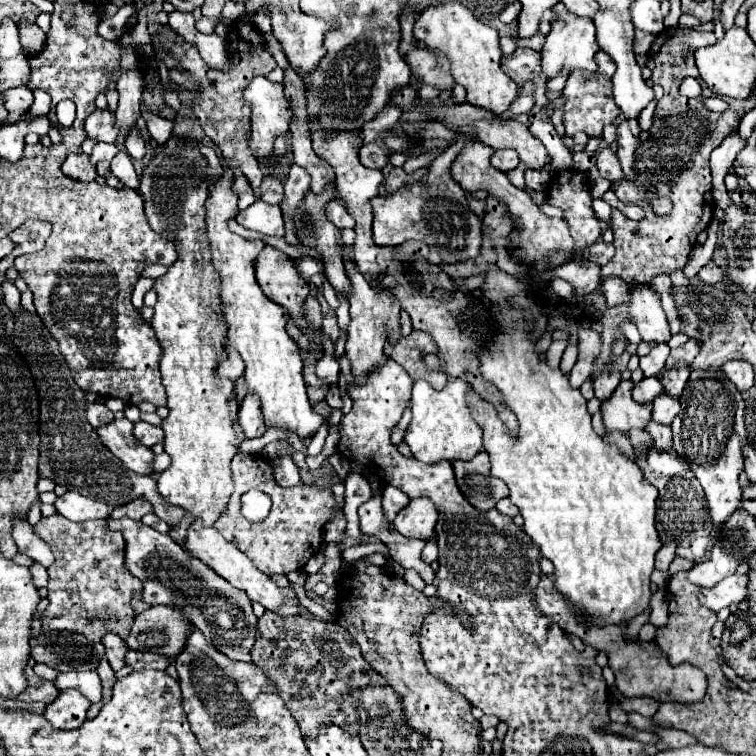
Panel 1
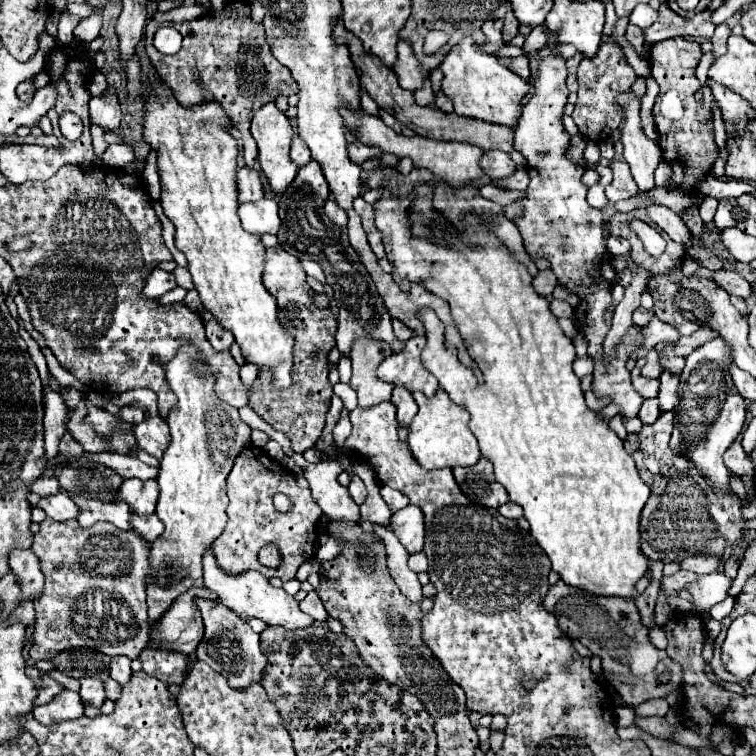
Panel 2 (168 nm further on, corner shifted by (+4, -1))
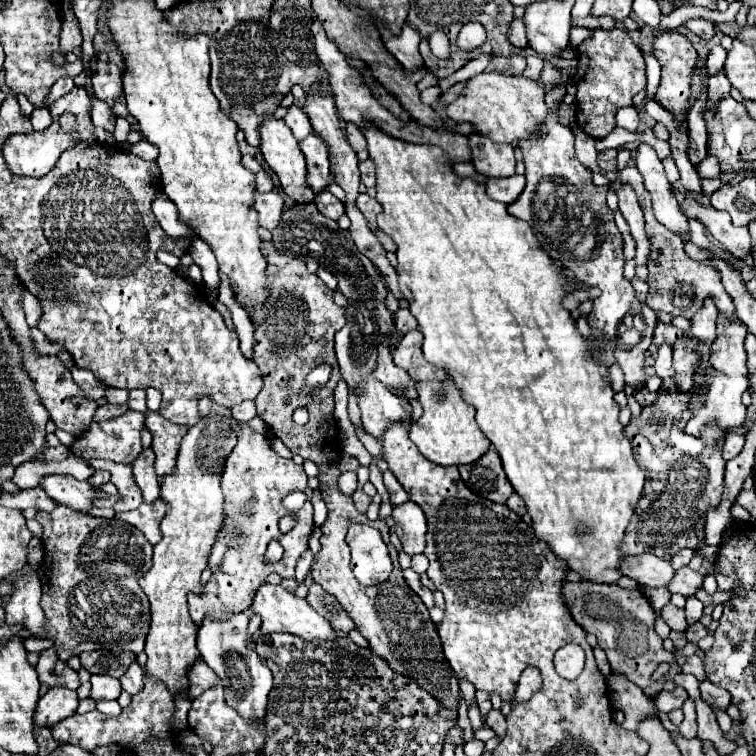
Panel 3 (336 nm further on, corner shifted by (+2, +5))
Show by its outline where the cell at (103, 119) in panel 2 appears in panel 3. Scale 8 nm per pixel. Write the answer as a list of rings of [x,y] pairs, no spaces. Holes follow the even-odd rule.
[[[99,60],[93,74],[93,90],[99,100],[117,100],[123,94],[121,68],[113,62]]]

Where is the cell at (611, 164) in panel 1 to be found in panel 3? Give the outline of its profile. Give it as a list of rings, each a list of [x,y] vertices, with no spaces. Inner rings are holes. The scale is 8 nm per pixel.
[[[627,166],[625,170],[621,170],[619,178],[621,178],[621,182],[627,182],[635,188],[635,192],[639,196],[639,204],[641,204],[643,214],[645,214],[645,232],[647,232],[649,242],[651,242],[651,254],[649,254],[649,264],[647,264],[647,268],[649,268],[647,306],[657,310],[657,312],[659,310],[669,312],[671,316],[691,318],[697,312],[697,308],[701,308],[705,298],[713,298],[721,314],[733,316],[735,314],[735,304],[721,284],[721,274],[713,266],[709,266],[707,262],[691,260],[683,250],[681,238],[673,236],[663,224],[659,224],[655,220],[653,210],[651,210],[651,196],[643,186],[643,176],[639,174],[639,170],[635,166]]]

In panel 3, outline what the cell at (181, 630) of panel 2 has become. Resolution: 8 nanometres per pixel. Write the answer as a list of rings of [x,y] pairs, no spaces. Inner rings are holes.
[[[245,422],[237,424],[237,446],[225,458],[221,490],[225,496],[225,518],[221,530],[217,532],[217,540],[213,544],[211,554],[223,554],[223,560],[211,560],[209,568],[213,574],[207,582],[207,592],[203,592],[201,596],[189,594],[191,618],[197,626],[201,626],[205,614],[215,620],[229,620],[231,616],[245,612],[253,602],[257,588],[265,582],[265,578],[271,572],[277,572],[281,578],[293,578],[295,564],[299,556],[309,548],[307,540],[313,532],[313,490],[307,486],[307,474],[303,466],[297,466],[293,460],[285,460],[279,454],[275,454],[269,440],[263,434],[251,430]],[[293,490],[305,492],[307,504],[297,512],[297,526],[291,532],[281,534],[279,520],[289,514],[289,510],[283,508],[283,498]],[[271,540],[277,540],[285,550],[283,558],[273,564],[265,562],[265,550]]]

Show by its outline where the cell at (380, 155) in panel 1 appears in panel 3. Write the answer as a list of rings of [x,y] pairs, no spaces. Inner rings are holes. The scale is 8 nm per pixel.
[[[347,124],[347,126],[345,126],[345,136],[347,136],[347,140],[349,140],[349,144],[351,144],[351,148],[353,148],[355,152],[367,148],[367,144],[365,144],[365,136],[363,136],[363,132],[359,130],[359,126],[355,126],[355,124]]]

